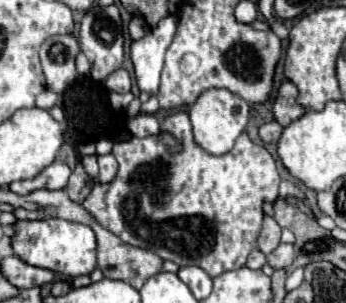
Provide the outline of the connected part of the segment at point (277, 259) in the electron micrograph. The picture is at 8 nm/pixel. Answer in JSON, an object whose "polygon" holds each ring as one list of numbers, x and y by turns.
{"polygon":[[281,243,273,253,267,255,267,263,273,267,273,269,289,269,293,265,293,245,285,245]]}

